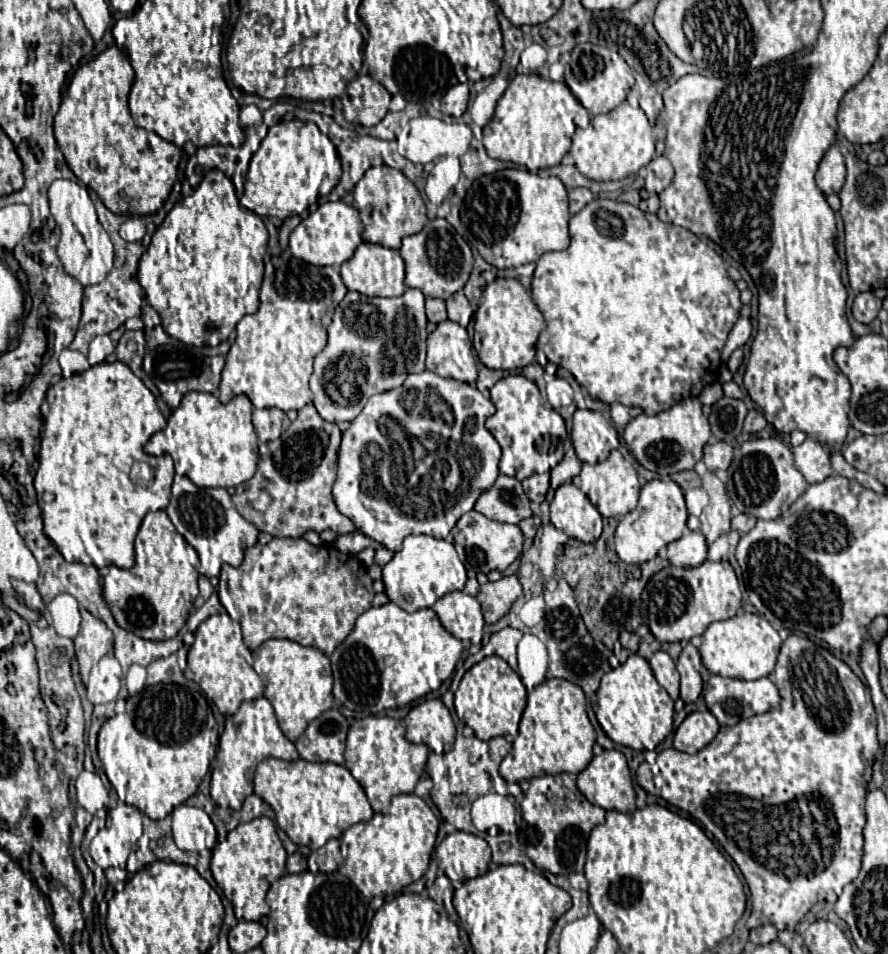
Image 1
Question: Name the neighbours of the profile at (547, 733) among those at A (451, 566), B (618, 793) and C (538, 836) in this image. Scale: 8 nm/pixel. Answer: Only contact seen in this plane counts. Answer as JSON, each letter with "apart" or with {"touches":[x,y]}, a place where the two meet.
{"A":"apart","B":{"touches":[585,767]},"C":{"touches":[552,774]}}

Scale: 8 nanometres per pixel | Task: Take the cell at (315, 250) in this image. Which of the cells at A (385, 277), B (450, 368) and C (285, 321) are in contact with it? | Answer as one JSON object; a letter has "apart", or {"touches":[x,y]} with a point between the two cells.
{"A":{"touches":[352,254]},"B":"apart","C":{"touches":[312,265]}}

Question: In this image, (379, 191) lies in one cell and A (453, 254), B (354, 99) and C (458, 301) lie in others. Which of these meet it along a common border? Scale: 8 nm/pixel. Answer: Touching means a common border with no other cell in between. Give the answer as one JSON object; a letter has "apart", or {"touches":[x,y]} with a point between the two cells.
{"A":{"touches":[412,234]},"B":"apart","C":"apart"}

